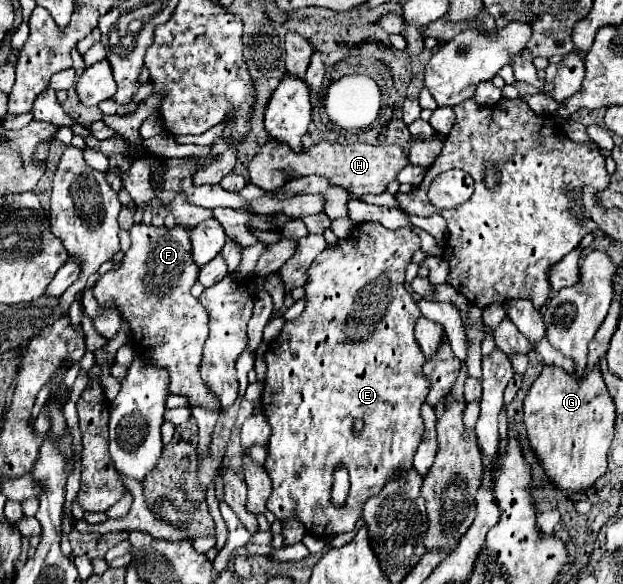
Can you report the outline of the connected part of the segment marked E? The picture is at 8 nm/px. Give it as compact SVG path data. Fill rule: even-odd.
M360 223L354 227L352 235L340 241L340 247L328 247L326 251L322 251L318 255L316 261L312 261L312 265L308 267L308 279L304 283L304 291L306 291L306 307L302 311L300 317L296 317L294 321L286 321L286 327L280 331L278 339L274 343L270 343L270 347L264 353L264 361L266 361L266 379L264 379L264 391L262 391L262 407L264 407L264 415L268 417L268 423L272 427L272 435L268 441L268 457L264 461L264 469L272 479L272 495L268 499L268 509L276 515L276 519L280 521L288 521L288 519L296 519L306 527L306 533L326 539L326 537L334 537L340 533L348 533L354 529L356 521L362 517L362 507L364 503L372 497L378 495L382 491L382 487L394 477L396 471L408 471L412 469L412 459L416 453L416 447L420 445L420 439L424 435L424 421L420 415L420 407L430 391L430 381L424 377L422 373L422 351L414 339L414 325L416 319L420 317L420 309L416 305L416 301L412 295L404 289L404 267L412 261L412 253L420 249L420 239L410 231L410 229L398 229L398 231L390 231L384 229L378 223ZM356 419L364 421L364 427L360 433L352 431L352 423ZM338 467L346 467L350 473L350 493L346 499L344 507L334 507L330 503L330 489L332 489L332 475L334 469Z

